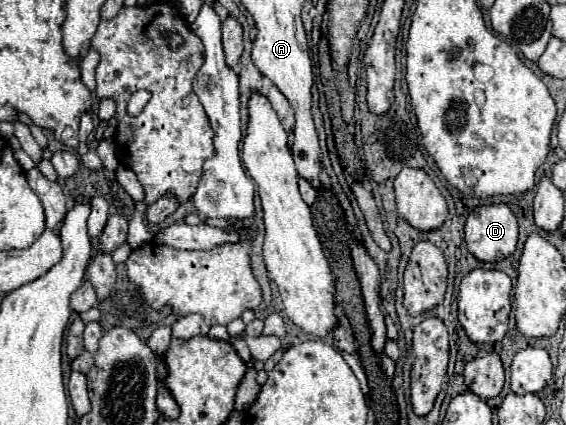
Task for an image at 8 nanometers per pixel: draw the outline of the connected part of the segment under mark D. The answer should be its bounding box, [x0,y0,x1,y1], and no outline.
[465,204,517,262]

